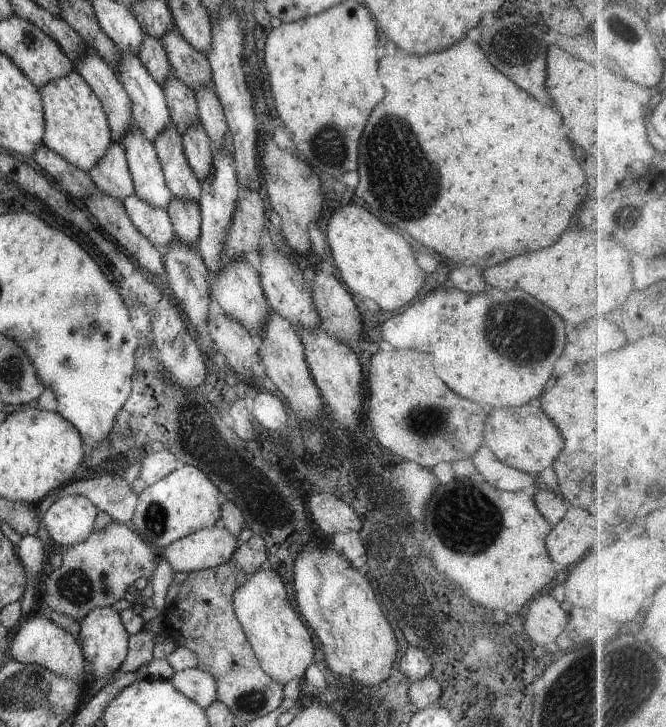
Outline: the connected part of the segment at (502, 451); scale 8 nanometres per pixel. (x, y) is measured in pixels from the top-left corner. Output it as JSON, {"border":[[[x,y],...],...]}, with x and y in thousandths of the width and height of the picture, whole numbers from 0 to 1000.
{"border":[[[796,557],[784,560],[742,561],[727,586],[727,609],[745,630],[775,646],[808,655],[838,630],[845,613],[839,590],[812,563]]]}

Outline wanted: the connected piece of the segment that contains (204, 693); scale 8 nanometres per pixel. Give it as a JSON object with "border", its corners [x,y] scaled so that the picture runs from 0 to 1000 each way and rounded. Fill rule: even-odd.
{"border":[[[297,917],[263,923],[254,937],[267,952],[306,975],[326,963],[323,933]]]}

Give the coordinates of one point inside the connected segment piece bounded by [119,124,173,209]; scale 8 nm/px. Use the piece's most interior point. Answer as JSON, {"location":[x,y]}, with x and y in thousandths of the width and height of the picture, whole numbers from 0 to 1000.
{"location":[224,252]}

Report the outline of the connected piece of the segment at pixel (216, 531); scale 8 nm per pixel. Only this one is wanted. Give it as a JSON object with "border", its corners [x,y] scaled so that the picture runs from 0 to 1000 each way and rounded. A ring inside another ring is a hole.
{"border":[[[327,721],[299,729],[246,754],[246,768],[263,787],[297,787],[330,779],[350,768],[357,739]]]}

